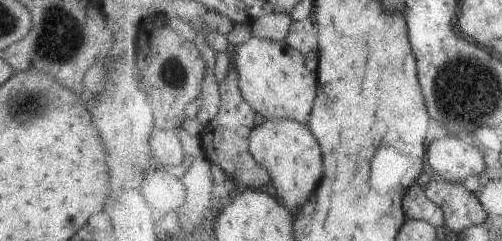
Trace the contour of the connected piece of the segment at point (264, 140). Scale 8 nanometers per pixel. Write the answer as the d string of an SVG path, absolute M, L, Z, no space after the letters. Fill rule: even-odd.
M268 120L257 126L251 134L251 152L265 168L269 168L273 176L274 193L281 196L295 212L309 202L309 198L317 192L319 182L323 182L325 162L321 144L311 128L299 120Z

